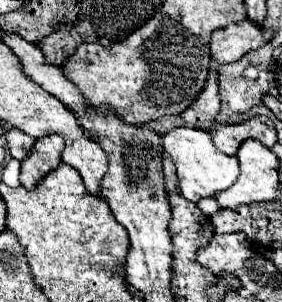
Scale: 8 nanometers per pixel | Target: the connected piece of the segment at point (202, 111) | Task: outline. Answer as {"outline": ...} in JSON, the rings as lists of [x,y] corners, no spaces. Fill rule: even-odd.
{"outline":[[[213,59],[209,67],[209,75],[205,81],[205,87],[199,91],[195,101],[179,115],[185,125],[197,127],[201,131],[211,131],[211,127],[217,123],[217,115],[221,111],[221,99],[219,99],[219,63]]]}

